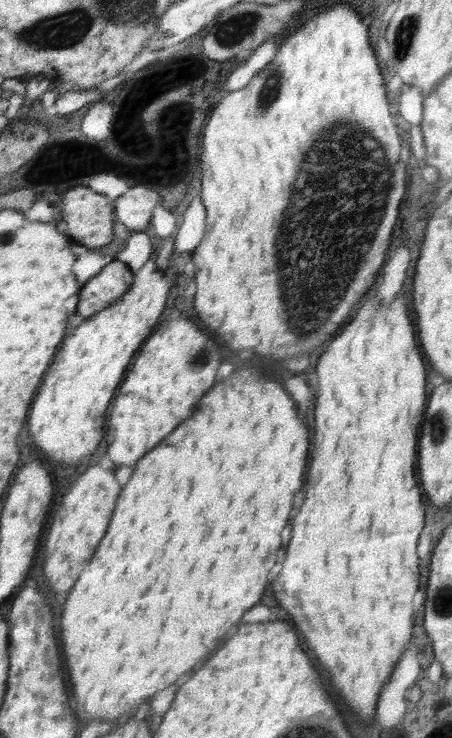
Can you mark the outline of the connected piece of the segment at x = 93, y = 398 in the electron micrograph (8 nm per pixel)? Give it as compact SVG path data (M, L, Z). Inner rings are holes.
M151 253L148 262L134 274L128 292L108 308L82 321L54 356L28 420L28 432L48 462L78 466L96 452L104 434L104 414L115 398L114 392L164 312L173 284L168 275L172 274L171 264L165 270L156 269L157 256Z

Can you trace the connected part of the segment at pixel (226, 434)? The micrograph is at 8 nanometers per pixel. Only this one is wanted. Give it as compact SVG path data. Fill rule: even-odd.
M246 366L236 370L228 380L216 384L198 404L196 412L190 420L170 432L164 442L160 442L152 452L148 452L134 470L130 482L121 488L118 495L114 514L108 526L106 536L96 548L90 564L82 570L78 582L70 590L70 598L64 602L62 612L62 653L66 656L70 684L72 684L72 706L74 714L80 722L90 720L108 720L114 722L118 718L132 716L144 704L146 698L154 696L156 692L164 690L164 686L176 682L182 674L192 670L198 662L206 660L210 652L220 648L224 636L238 624L242 614L250 610L260 598L268 584L268 572L276 564L276 552L282 544L280 532L284 530L286 522L290 520L292 512L292 498L304 484L304 472L308 462L308 428L298 418L296 402L284 392L282 384L266 376L262 370Z

